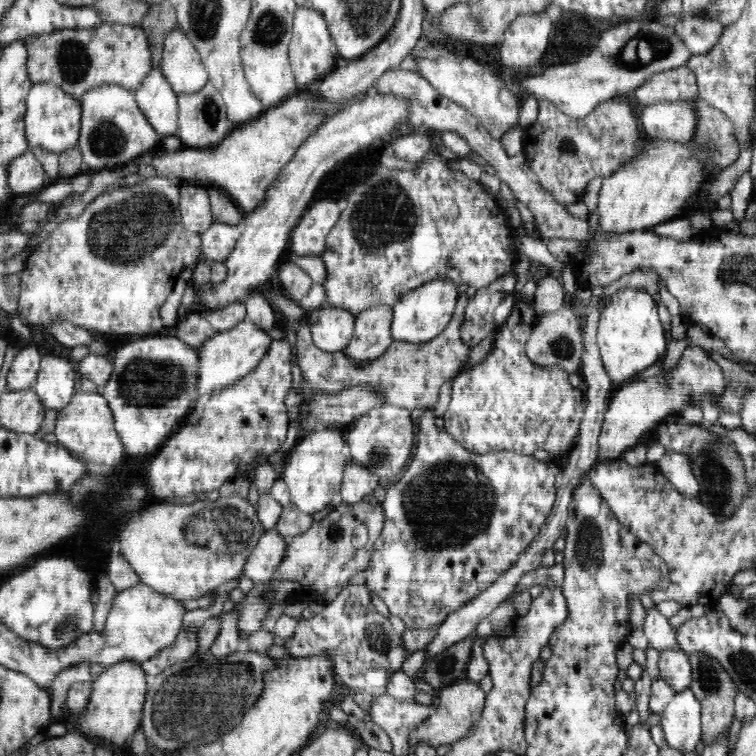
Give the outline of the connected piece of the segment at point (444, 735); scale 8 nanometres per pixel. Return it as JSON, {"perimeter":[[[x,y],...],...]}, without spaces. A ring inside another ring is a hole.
{"perimeter":[[[467,678],[442,687],[436,693],[440,699],[438,708],[408,734],[408,746],[415,745],[416,748],[418,743],[428,743],[437,748],[437,746],[452,744],[463,739],[472,726],[478,722],[480,715],[484,712],[484,706],[486,706],[487,694],[482,691],[478,682],[471,682]]]}

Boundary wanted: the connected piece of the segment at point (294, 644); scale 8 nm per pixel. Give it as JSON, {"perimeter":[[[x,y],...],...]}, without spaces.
{"perimeter":[[[366,582],[362,586],[349,586],[344,589],[334,601],[326,603],[324,609],[306,622],[306,626],[298,626],[292,639],[286,639],[284,648],[290,650],[291,656],[304,658],[304,654],[316,654],[316,650],[327,651],[334,659],[337,677],[345,686],[359,693],[370,693],[380,696],[387,693],[387,684],[391,674],[401,670],[403,660],[410,654],[400,646],[400,635],[392,628],[390,621],[376,611],[371,602],[372,591]]]}

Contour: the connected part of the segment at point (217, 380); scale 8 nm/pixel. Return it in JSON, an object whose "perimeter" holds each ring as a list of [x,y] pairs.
{"perimeter":[[[243,320],[230,330],[217,332],[197,350],[198,367],[193,392],[196,392],[196,396],[214,394],[244,378],[263,360],[272,340],[266,330],[252,324],[250,320]]]}

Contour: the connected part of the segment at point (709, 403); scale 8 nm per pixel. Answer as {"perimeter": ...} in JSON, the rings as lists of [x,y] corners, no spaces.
{"perimeter":[[[694,345],[686,347],[684,354],[681,355],[678,365],[663,372],[664,367],[661,369],[661,374],[657,377],[641,378],[632,380],[613,391],[608,408],[604,413],[603,423],[601,431],[598,437],[596,456],[600,459],[620,459],[622,454],[630,448],[634,448],[638,445],[644,432],[653,429],[660,424],[664,418],[670,416],[680,415],[680,412],[686,408],[686,406],[694,406],[698,404],[702,409],[703,416],[706,420],[716,422],[718,420],[719,406],[717,406],[717,398],[723,393],[723,388],[727,382],[724,379],[722,369],[714,360],[710,359],[710,356],[706,355],[701,346]]]}

